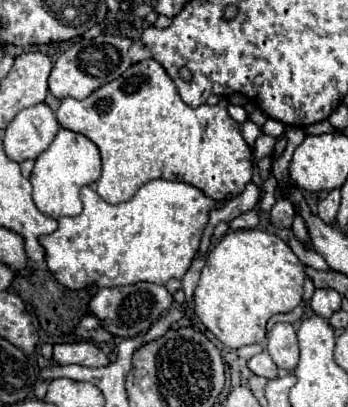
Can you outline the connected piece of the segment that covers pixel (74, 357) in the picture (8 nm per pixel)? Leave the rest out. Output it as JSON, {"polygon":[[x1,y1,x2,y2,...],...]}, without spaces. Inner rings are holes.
{"polygon":[[74,342,74,344,56,344,54,346,54,362,64,364,80,364,80,366,106,366,108,356,92,342]]}

